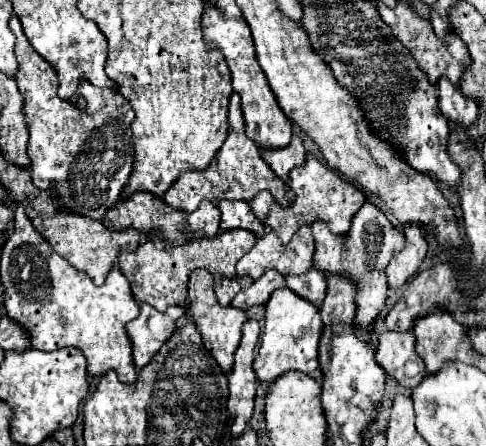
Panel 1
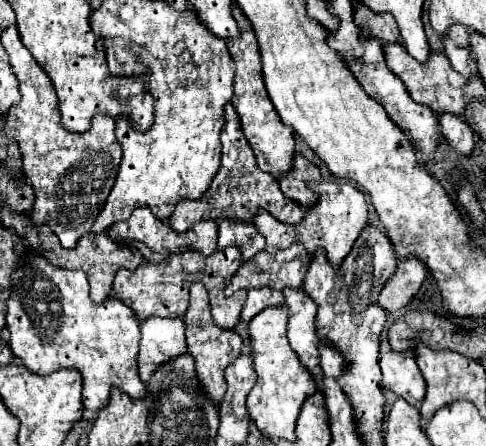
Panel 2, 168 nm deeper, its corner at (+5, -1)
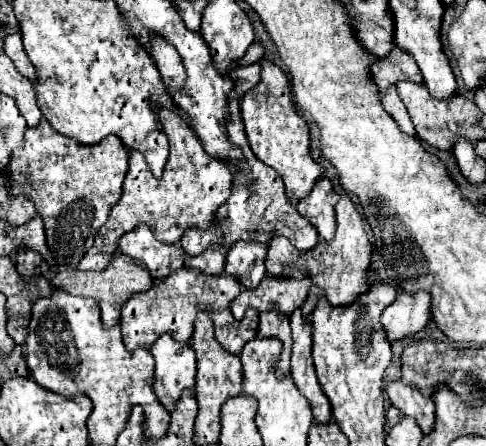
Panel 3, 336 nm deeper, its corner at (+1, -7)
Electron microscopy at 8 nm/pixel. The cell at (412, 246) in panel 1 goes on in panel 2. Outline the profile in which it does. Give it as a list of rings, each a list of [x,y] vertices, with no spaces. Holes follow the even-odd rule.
[[[407,258],[397,264],[397,272],[383,286],[379,294],[379,306],[385,312],[395,312],[415,300],[419,288],[427,276],[427,266],[423,266],[417,258]]]

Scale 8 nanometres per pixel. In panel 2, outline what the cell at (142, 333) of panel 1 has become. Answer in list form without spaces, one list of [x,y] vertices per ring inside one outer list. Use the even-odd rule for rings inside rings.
[[[147,318],[141,322],[139,376],[145,384],[161,364],[185,352],[185,324],[181,318]]]

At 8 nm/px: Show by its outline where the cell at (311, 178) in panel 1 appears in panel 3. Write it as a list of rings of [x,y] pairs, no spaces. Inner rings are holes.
[[[347,194],[343,196],[341,202],[337,202],[335,216],[337,216],[337,232],[335,232],[333,240],[331,242],[321,240],[313,250],[301,252],[301,250],[293,248],[291,242],[285,240],[285,236],[273,236],[269,242],[269,252],[267,252],[267,260],[265,260],[267,274],[291,276],[291,278],[313,276],[309,296],[301,308],[305,312],[305,316],[311,314],[319,296],[325,296],[333,306],[341,306],[341,304],[351,304],[363,290],[367,290],[367,270],[369,270],[373,248],[371,248],[369,236],[365,232],[361,214]]]

